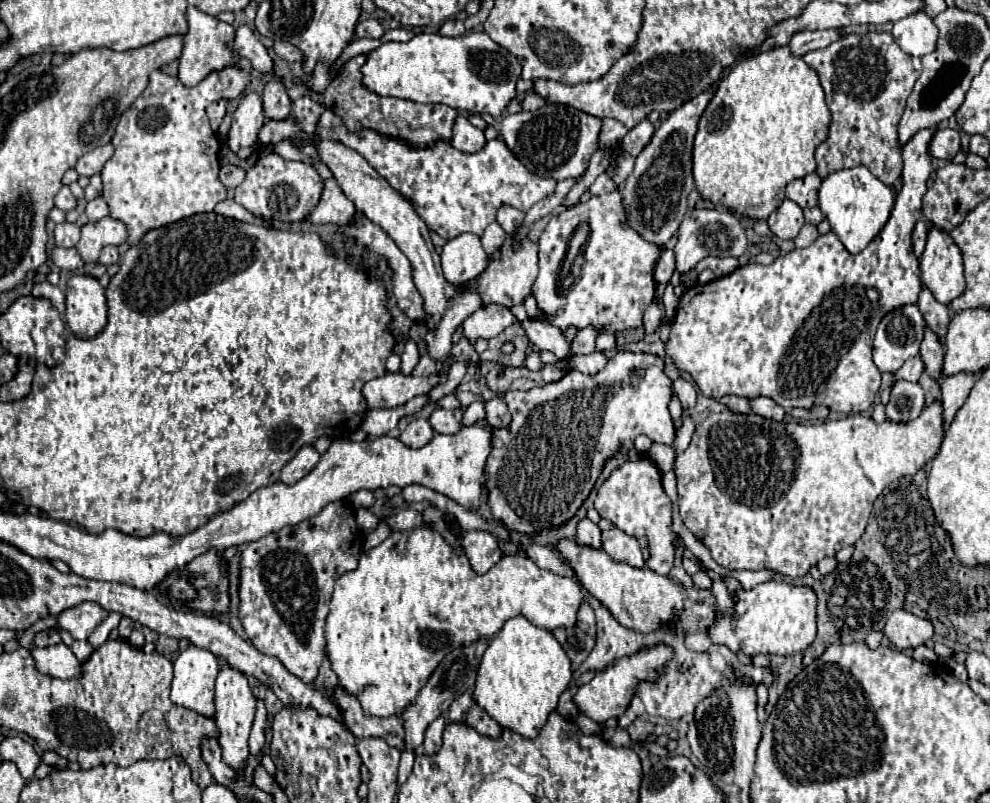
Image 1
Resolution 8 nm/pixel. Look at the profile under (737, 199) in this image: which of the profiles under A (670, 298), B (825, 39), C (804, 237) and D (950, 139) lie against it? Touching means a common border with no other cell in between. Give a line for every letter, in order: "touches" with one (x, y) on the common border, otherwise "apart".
A: apart
B: touches (792, 52)
C: apart
D: apart

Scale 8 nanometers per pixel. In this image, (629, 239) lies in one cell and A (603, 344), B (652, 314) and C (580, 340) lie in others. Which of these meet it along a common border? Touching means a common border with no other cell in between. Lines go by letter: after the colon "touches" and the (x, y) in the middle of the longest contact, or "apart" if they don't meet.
A: touches (605, 333)
B: touches (644, 312)
C: touches (589, 326)

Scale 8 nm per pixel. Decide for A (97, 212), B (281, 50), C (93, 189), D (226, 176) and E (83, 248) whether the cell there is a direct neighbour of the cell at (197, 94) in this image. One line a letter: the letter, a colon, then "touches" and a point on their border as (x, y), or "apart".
A: touches (107, 204)
B: apart
C: touches (102, 184)
D: touches (219, 179)
E: touches (121, 222)

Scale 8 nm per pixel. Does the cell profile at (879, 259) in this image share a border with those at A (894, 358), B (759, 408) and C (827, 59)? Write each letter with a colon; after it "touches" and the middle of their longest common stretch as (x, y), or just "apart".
A: touches (876, 330)
B: touches (773, 400)
C: touches (902, 162)

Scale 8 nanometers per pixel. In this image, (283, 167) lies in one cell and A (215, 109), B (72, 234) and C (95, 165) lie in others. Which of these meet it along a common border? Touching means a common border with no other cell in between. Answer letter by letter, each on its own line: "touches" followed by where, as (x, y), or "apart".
A: apart
B: apart
C: apart

